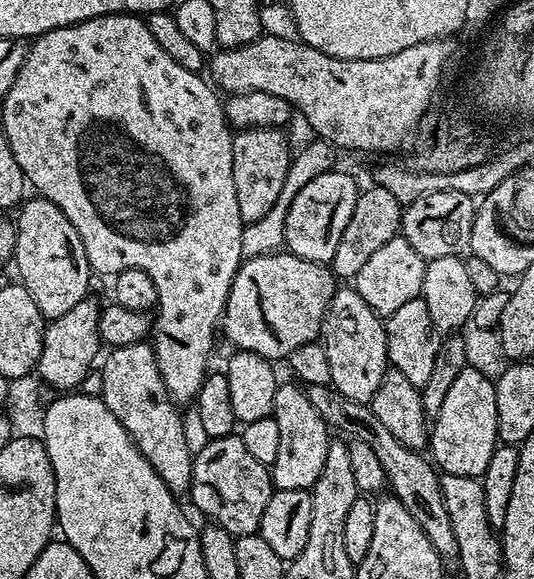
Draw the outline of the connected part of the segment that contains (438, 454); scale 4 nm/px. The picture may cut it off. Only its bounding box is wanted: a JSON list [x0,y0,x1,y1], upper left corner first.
[430,365,498,479]

